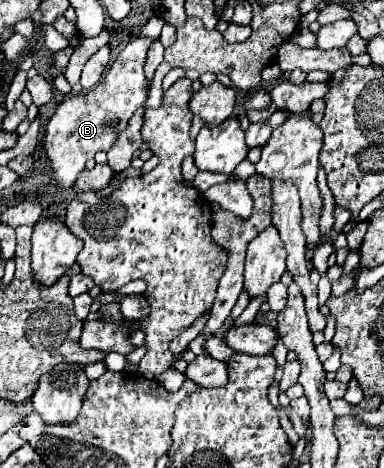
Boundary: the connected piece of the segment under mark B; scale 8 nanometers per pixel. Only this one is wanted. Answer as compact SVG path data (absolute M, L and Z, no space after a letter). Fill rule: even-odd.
M139 37L133 43L129 43L119 53L113 67L103 75L101 83L93 91L67 97L59 105L57 113L51 117L45 135L45 149L61 189L73 187L77 175L85 169L85 163L93 159L95 153L101 149L109 151L113 139L117 139L117 133L125 129L125 123L133 117L137 107L145 105L147 83L143 67L151 43L153 43L151 37Z

